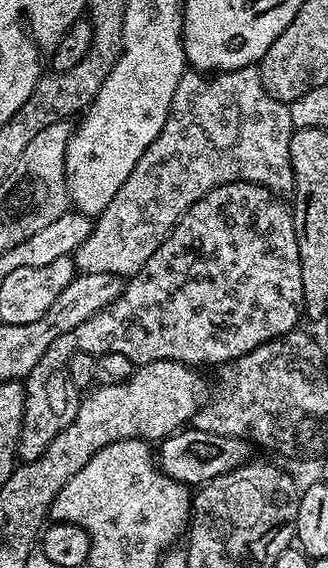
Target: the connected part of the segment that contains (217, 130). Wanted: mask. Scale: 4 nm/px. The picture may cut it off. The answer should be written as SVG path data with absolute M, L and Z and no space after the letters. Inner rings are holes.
M258 66L242 67L236 71L221 71L218 73L184 74L183 79L177 85L177 93L173 93L169 117L165 121L161 133L157 133L157 141L153 141L153 145L149 145L149 149L145 149L145 153L141 153L141 161L137 161L137 165L133 165L133 173L129 173L125 185L121 185L121 189L117 189L113 201L109 201L107 208L94 220L89 237L85 237L85 241L81 241L81 245L75 250L73 258L76 268L82 273L113 273L124 277L136 275L147 264L149 257L153 257L153 253L157 253L157 249L169 237L169 233L175 228L181 216L198 199L205 197L205 193L212 191L214 187L220 187L226 183L256 183L276 193L294 192L295 178L293 177L293 165L289 157L289 141L291 140L292 130L290 106L280 101L280 99L274 99L263 88Z

